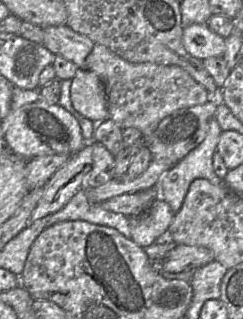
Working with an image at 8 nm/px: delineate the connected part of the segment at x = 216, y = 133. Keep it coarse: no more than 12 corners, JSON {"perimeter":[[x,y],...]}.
{"perimeter":[[221,132],[204,140],[160,177],[159,198],[180,210],[193,180],[224,183],[213,169]]}

